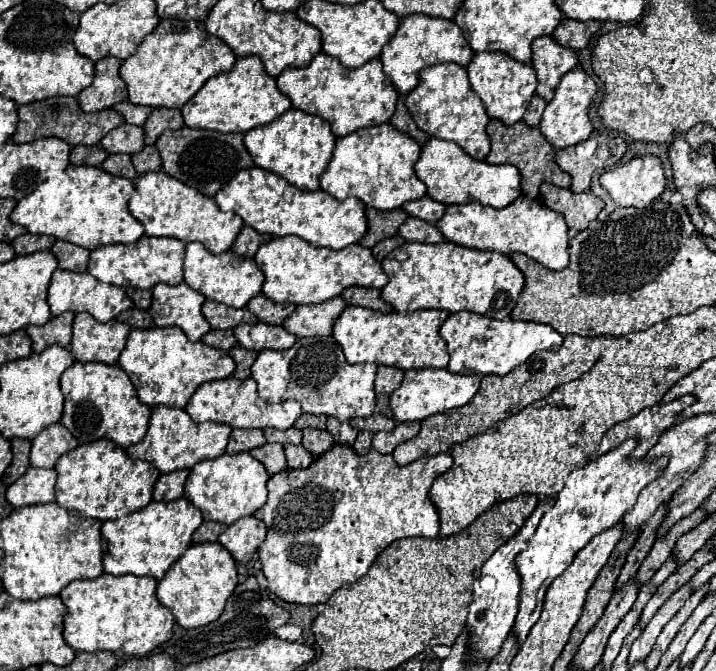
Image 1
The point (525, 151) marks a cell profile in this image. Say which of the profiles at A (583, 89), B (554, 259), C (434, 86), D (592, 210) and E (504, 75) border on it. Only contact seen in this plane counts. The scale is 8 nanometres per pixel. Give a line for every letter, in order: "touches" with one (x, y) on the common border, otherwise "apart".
A: touches (546, 138)
B: touches (531, 197)
C: touches (488, 139)
D: touches (552, 184)
E: touches (505, 123)

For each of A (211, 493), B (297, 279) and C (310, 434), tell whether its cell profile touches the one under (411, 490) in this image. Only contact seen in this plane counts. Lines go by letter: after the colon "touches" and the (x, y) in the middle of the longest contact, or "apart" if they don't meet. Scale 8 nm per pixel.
A: touches (266, 496)
B: apart
C: touches (325, 451)

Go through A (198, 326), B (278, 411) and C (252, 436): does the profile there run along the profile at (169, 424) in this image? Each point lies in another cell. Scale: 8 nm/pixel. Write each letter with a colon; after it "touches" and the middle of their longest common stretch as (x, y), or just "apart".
A: apart
B: touches (206, 421)
C: touches (228, 441)

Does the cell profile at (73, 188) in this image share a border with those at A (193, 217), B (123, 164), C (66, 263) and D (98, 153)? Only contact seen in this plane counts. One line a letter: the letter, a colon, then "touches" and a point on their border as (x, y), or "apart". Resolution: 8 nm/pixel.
A: touches (131, 213)
B: touches (116, 175)
C: touches (74, 243)
D: touches (85, 164)

